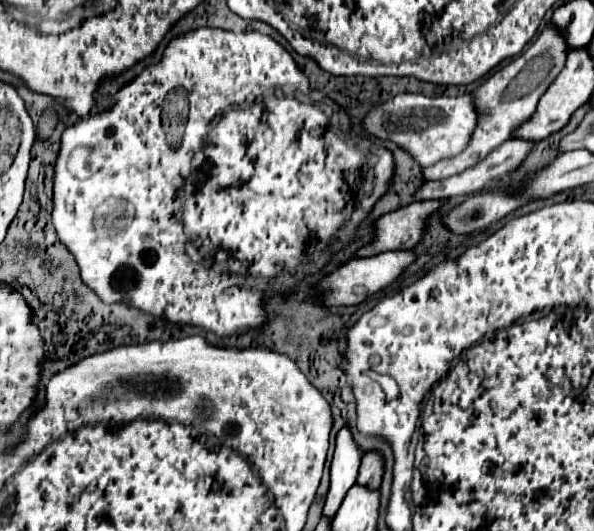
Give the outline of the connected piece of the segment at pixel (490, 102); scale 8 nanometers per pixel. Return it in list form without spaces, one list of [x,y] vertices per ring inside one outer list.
[[[553,23],[545,25],[541,35],[529,45],[529,49],[525,53],[521,53],[509,65],[505,65],[503,69],[493,73],[481,87],[477,87],[473,91],[477,95],[477,105],[481,111],[481,119],[479,119],[481,123],[477,125],[469,147],[453,159],[441,161],[433,167],[425,167],[423,169],[425,179],[447,179],[447,177],[459,175],[461,171],[477,165],[481,159],[485,159],[485,155],[489,155],[489,151],[493,151],[501,143],[513,139],[513,133],[517,131],[517,127],[521,127],[521,123],[525,123],[525,119],[533,117],[533,111],[537,109],[537,99],[549,89],[553,79],[557,79],[557,75],[565,67],[565,59],[567,59],[567,53],[571,49],[567,45],[563,31],[559,27],[555,29],[551,25]]]

